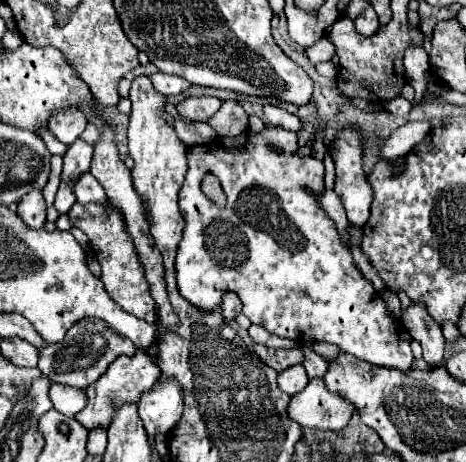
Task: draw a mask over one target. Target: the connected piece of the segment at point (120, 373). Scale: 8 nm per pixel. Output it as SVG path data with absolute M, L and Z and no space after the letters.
M137 350L137 354L131 356L121 356L117 358L117 362L113 362L113 366L109 366L109 370L105 370L105 374L101 374L101 378L95 382L95 394L93 394L93 386L85 388L87 394L87 406L75 416L75 420L79 424L83 424L87 430L95 430L95 428L103 428L107 430L113 414L129 402L137 402L139 396L149 390L161 376L159 366L149 358L149 354L145 350Z

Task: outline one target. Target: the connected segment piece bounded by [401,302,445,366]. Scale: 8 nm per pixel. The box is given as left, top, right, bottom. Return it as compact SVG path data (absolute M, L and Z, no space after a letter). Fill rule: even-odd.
M411 302L411 306L403 312L401 324L409 330L411 338L423 346L423 360L429 366L443 364L445 354L445 338L441 326L427 314L427 310L419 302Z

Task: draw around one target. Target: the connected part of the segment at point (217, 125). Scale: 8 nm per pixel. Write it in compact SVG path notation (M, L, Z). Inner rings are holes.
M226 100L221 104L219 112L209 120L209 124L219 136L239 136L248 129L248 115L237 102Z

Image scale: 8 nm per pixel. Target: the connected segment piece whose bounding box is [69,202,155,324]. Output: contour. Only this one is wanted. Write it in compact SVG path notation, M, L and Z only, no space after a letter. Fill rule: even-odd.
M75 204L69 210L69 218L73 222L73 226L77 226L79 230L83 230L89 236L89 242L95 250L95 256L103 268L103 276L101 282L105 284L107 294L129 314L155 324L155 302L149 294L149 284L143 276L143 268L139 264L139 256L135 252L133 242L125 236L125 222L123 216L117 214L117 210L113 206L101 206L101 204Z

